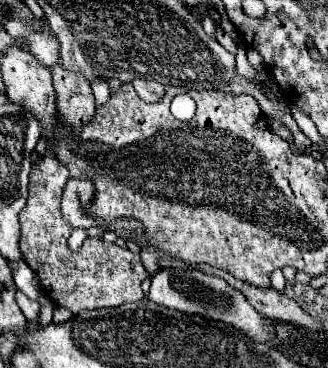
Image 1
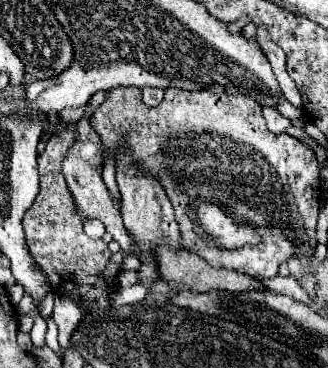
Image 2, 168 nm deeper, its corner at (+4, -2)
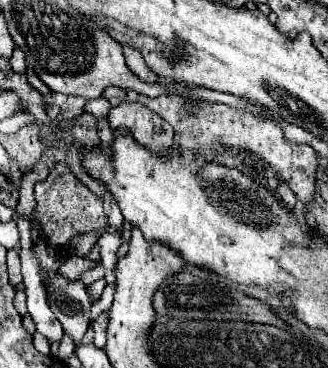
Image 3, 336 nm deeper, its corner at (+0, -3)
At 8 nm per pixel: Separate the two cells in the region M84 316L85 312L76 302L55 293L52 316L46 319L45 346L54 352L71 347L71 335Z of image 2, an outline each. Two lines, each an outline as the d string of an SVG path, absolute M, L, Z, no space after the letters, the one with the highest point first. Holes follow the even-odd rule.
M55 293L51 318L56 322L58 330L57 338L63 350L71 347L71 335L77 330L77 325L79 325L84 316L85 312L76 302L67 299L67 297L59 293Z
M52 318L46 319L46 323L48 324L47 326L47 331L46 331L46 337L45 337L45 346L52 349L54 352L58 352L58 350L61 350L61 346L59 345L58 342L58 330L57 330L57 325L56 322L52 320Z

